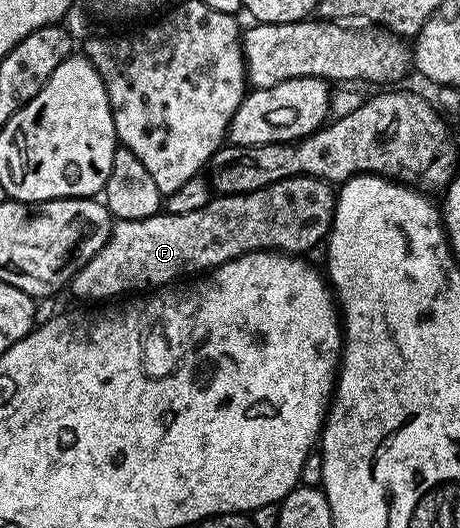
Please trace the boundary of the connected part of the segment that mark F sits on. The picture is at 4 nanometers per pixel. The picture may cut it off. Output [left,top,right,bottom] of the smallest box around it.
[68,175,335,301]

